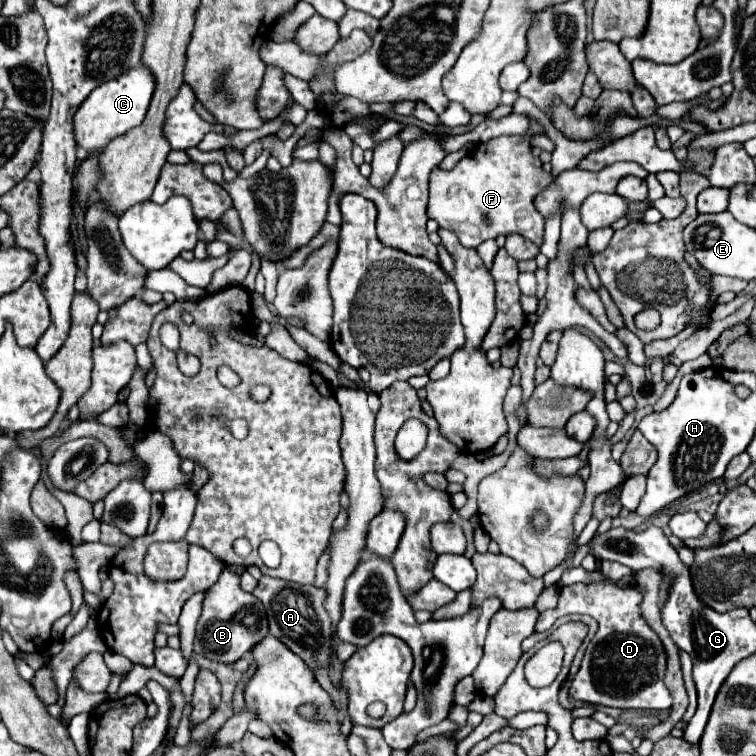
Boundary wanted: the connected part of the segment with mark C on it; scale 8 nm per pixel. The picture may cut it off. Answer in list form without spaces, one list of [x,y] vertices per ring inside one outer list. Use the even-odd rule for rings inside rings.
[[[132,68],[132,72],[126,72],[114,80],[108,80],[106,84],[98,86],[76,110],[74,114],[74,136],[76,136],[76,146],[86,152],[92,154],[104,146],[108,146],[110,140],[114,140],[116,136],[128,132],[130,128],[142,124],[150,98],[154,92],[154,80],[152,74],[144,68]]]

